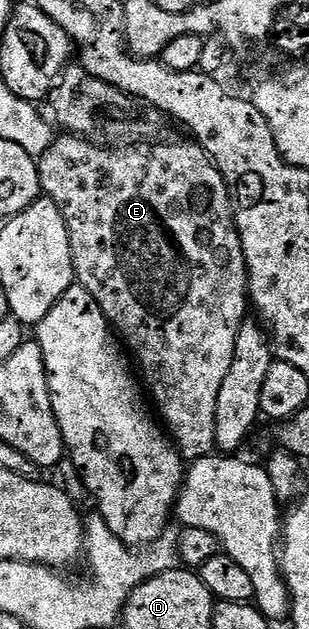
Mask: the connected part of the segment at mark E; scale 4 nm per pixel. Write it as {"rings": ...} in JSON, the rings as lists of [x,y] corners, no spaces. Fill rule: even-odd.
{"rings":[[[69,132],[61,135],[61,138],[60,135],[53,137],[48,151],[39,155],[40,188],[47,198],[54,200],[54,204],[58,204],[58,212],[62,212],[66,220],[76,282],[82,288],[86,288],[86,292],[90,292],[94,300],[98,300],[102,312],[108,317],[108,325],[118,335],[119,341],[126,347],[127,353],[131,355],[134,362],[136,357],[135,365],[137,367],[140,365],[144,369],[143,381],[146,383],[151,405],[152,402],[156,405],[155,413],[166,427],[176,449],[180,451],[181,458],[185,460],[207,458],[213,453],[216,445],[214,408],[218,404],[218,392],[222,389],[222,380],[226,380],[226,372],[230,372],[230,364],[234,360],[238,332],[246,321],[244,313],[249,313],[250,310],[248,270],[240,247],[240,237],[237,236],[236,228],[232,225],[232,206],[228,201],[226,184],[218,168],[208,157],[208,153],[195,144],[189,144],[189,146],[137,144],[125,145],[123,148],[109,148],[107,145],[97,145],[93,141]]]}

